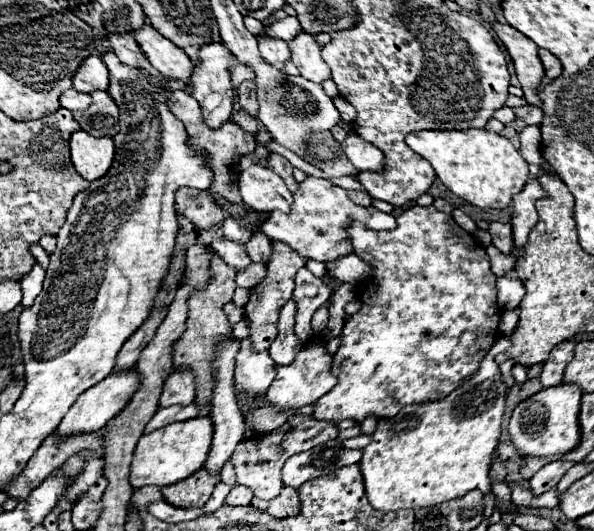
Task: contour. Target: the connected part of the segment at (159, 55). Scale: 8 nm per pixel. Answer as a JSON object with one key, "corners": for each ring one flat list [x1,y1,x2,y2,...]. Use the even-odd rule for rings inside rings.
{"corners":[[146,23,144,29,136,31,136,43,144,51,150,65,158,69,164,77,180,79,186,85,190,85,194,63,190,61,190,57,186,57,186,53,180,47,176,47,166,37,160,37,160,33,152,29,152,25]]}

